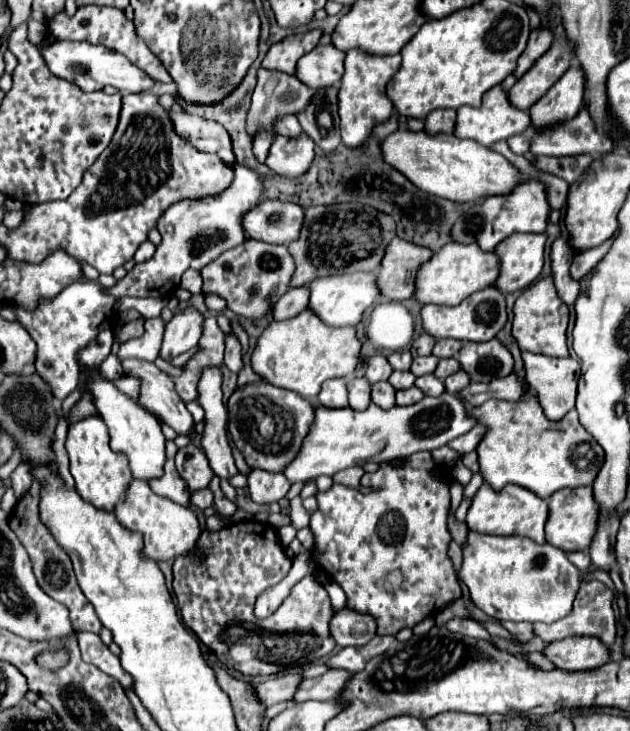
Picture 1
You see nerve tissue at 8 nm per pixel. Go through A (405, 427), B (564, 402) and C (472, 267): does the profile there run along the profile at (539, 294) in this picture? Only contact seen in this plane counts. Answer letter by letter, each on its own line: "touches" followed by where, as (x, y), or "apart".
A: apart
B: touches (545, 355)
C: apart

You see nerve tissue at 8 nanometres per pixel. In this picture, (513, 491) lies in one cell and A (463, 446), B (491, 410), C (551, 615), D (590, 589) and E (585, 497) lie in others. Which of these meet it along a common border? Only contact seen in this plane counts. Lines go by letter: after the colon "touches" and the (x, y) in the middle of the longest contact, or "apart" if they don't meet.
A: apart
B: touches (516, 485)
C: touches (508, 535)
D: apart
E: touches (545, 522)

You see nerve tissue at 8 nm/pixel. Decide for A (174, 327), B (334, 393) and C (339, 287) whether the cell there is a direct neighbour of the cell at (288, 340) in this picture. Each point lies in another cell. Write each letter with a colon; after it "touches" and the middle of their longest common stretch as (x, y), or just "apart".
A: apart
B: touches (328, 380)
C: touches (328, 324)

